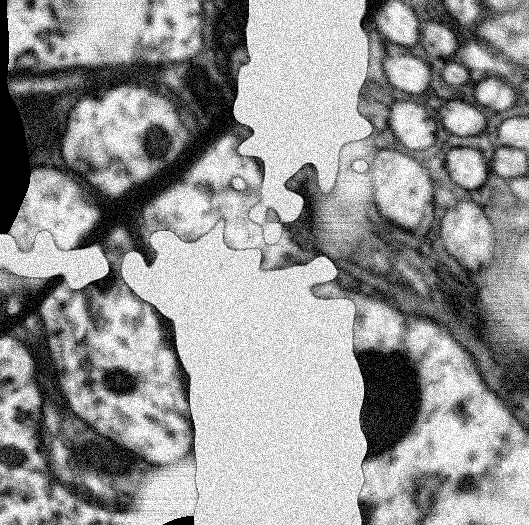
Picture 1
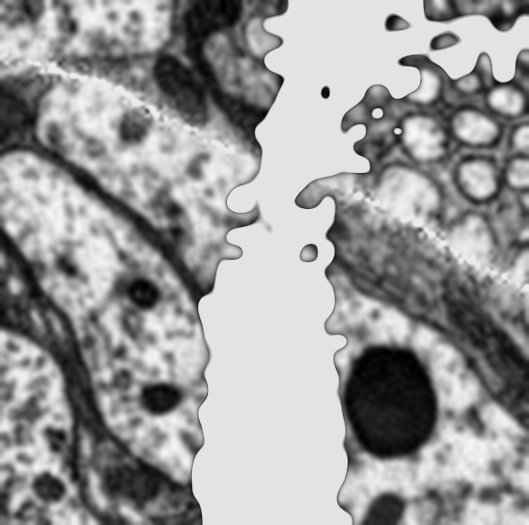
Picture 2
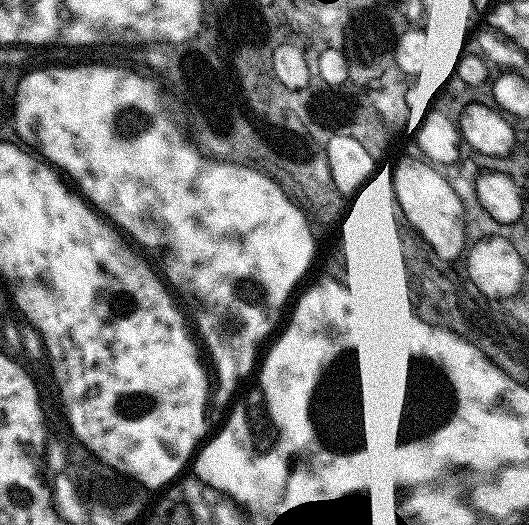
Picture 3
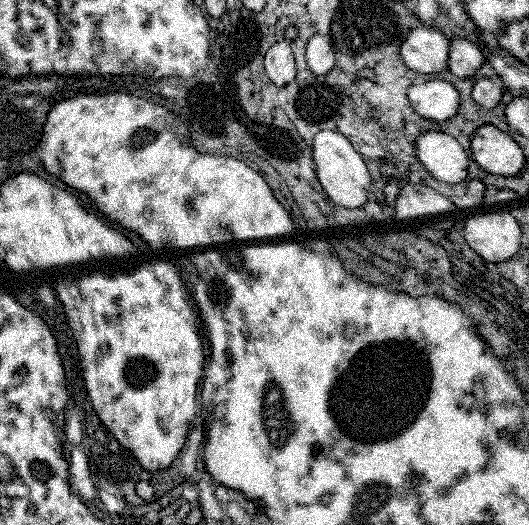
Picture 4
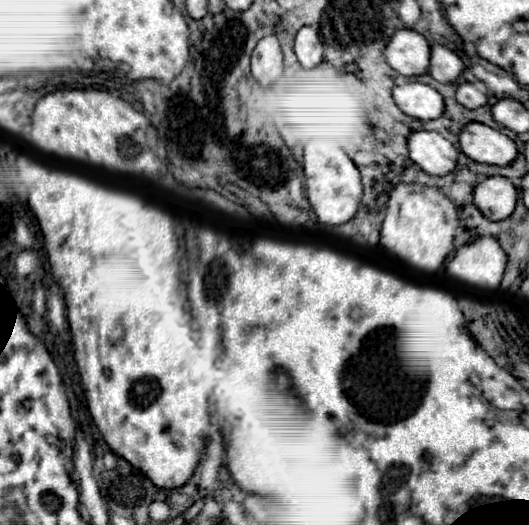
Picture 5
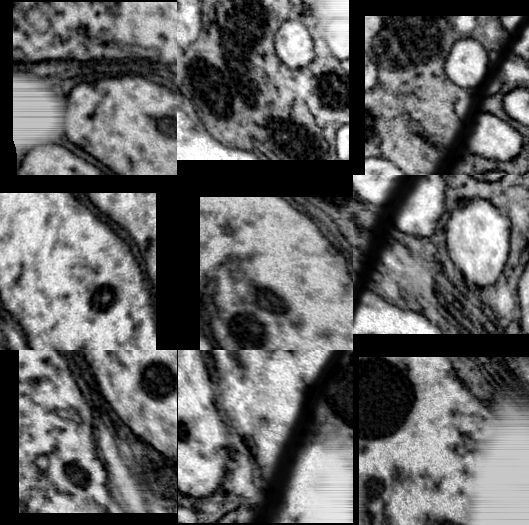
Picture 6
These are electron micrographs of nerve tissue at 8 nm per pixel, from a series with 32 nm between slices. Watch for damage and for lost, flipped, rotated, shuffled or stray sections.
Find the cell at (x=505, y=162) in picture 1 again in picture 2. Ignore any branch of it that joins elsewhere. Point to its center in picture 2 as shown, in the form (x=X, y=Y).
(x=523, y=174)

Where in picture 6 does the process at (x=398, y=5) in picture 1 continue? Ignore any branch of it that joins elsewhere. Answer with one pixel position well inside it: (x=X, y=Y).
(x=467, y=65)

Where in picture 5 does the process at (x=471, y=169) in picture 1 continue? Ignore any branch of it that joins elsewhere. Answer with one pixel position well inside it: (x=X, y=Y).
(x=496, y=196)

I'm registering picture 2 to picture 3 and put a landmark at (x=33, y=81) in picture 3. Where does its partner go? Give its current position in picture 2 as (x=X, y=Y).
(x=55, y=92)

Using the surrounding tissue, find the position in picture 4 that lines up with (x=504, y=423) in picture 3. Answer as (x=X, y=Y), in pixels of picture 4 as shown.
(x=467, y=420)

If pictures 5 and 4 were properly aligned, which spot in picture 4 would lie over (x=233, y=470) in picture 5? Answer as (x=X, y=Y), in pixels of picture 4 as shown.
(x=209, y=460)

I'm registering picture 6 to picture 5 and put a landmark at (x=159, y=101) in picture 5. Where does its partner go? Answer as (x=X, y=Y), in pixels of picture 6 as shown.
(x=177, y=65)

